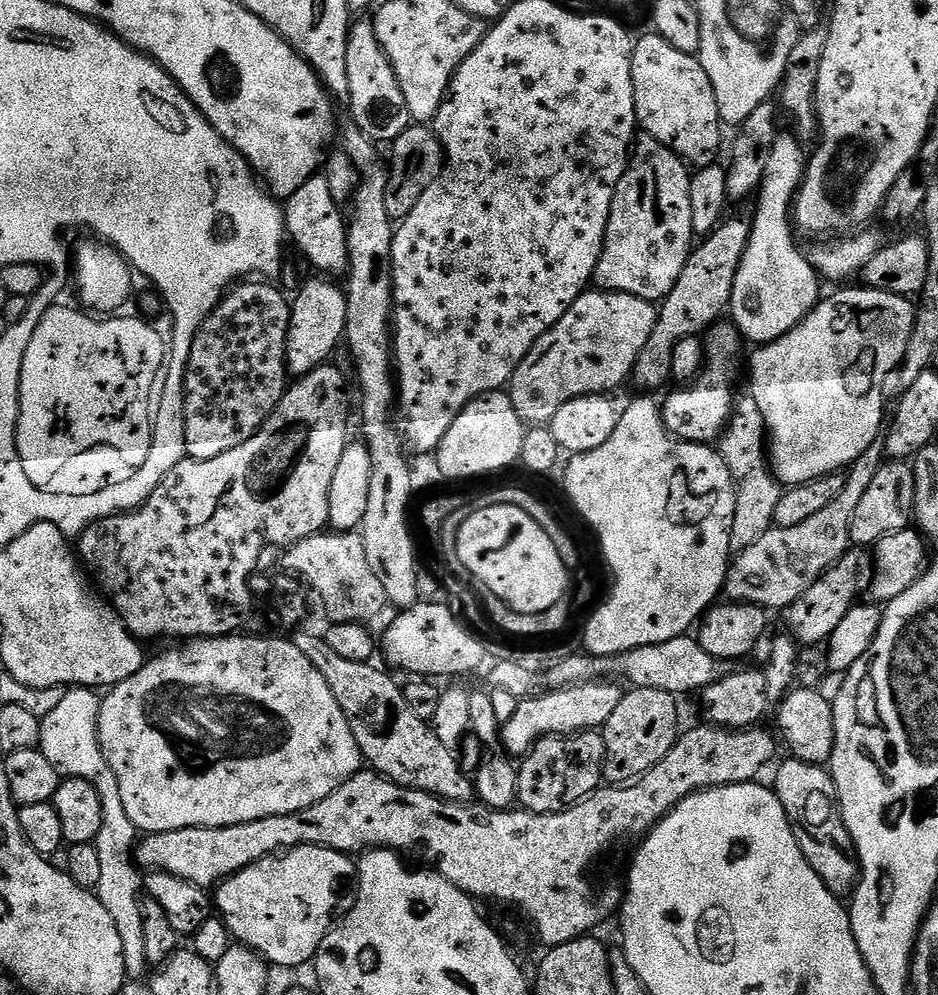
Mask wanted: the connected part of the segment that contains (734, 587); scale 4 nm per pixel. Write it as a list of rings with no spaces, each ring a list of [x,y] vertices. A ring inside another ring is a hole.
[[[883,443],[870,445],[847,469],[842,494],[838,494],[830,506],[824,507],[819,514],[806,518],[806,522],[798,526],[771,526],[752,546],[735,553],[728,565],[728,577],[724,579],[723,595],[737,604],[757,604],[765,610],[783,610],[802,598],[802,594],[806,594],[806,590],[818,582],[823,572],[833,568],[849,551],[852,544],[850,518],[854,518],[858,502],[862,502],[866,489],[885,462]]]

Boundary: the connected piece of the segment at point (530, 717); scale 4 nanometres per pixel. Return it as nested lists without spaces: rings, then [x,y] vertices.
[[[616,682],[576,684],[573,688],[563,688],[557,692],[547,692],[544,696],[519,701],[514,710],[514,718],[505,722],[500,730],[499,743],[504,744],[503,751],[509,757],[523,758],[543,736],[571,736],[574,732],[603,729],[604,723],[610,714],[614,714],[618,702],[622,702],[624,697],[625,689],[619,686]]]

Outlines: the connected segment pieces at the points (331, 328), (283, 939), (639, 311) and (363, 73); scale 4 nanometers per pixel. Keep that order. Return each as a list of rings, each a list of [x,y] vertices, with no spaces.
[[[331,279],[308,280],[304,289],[291,301],[290,330],[286,338],[286,362],[288,371],[299,378],[310,374],[321,364],[333,359],[332,351],[341,347],[346,326],[346,292],[343,287],[331,284]]]
[[[307,844],[263,856],[240,872],[224,877],[214,892],[214,908],[232,933],[233,941],[243,944],[245,948],[253,948],[269,965],[299,966],[315,961],[318,946],[322,946],[333,924],[356,905],[357,887],[358,864],[349,853]]]
[[[585,290],[570,310],[562,314],[559,322],[538,337],[506,385],[508,396],[514,402],[514,410],[518,410],[525,425],[551,425],[554,414],[558,414],[558,410],[574,398],[612,394],[623,380],[631,377],[634,362],[638,354],[642,354],[642,346],[646,346],[646,341],[650,339],[650,330],[654,330],[657,315],[658,308],[653,301],[643,300],[634,294]]]
[[[360,18],[348,30],[346,46],[346,78],[350,82],[350,90],[346,101],[352,107],[351,123],[362,130],[374,142],[391,142],[398,138],[412,123],[413,118],[408,112],[406,98],[402,98],[402,86],[394,74],[394,66],[390,58],[382,50],[376,37],[372,20]]]

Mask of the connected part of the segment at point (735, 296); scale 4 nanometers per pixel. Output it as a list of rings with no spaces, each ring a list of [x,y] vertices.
[[[786,132],[786,135],[780,134],[777,135],[774,150],[770,150],[770,162],[766,162],[766,174],[762,178],[758,189],[758,199],[760,201],[756,204],[756,216],[751,217],[752,221],[752,233],[750,234],[750,242],[746,246],[744,251],[744,257],[740,263],[740,269],[738,270],[738,278],[734,278],[734,290],[732,291],[732,303],[730,305],[730,320],[731,323],[736,325],[736,328],[739,329],[741,337],[745,341],[751,342],[753,340],[753,345],[763,346],[770,343],[772,340],[777,340],[782,338],[782,334],[789,332],[794,326],[798,326],[802,322],[802,318],[810,309],[815,308],[817,304],[820,303],[822,299],[822,291],[820,292],[820,284],[822,285],[821,277],[818,275],[815,268],[812,267],[810,261],[808,261],[807,255],[796,245],[796,240],[792,237],[792,232],[794,233],[794,201],[796,198],[796,191],[800,189],[800,183],[804,180],[804,169],[806,167],[806,148],[805,145],[802,145],[795,139],[795,137]]]

